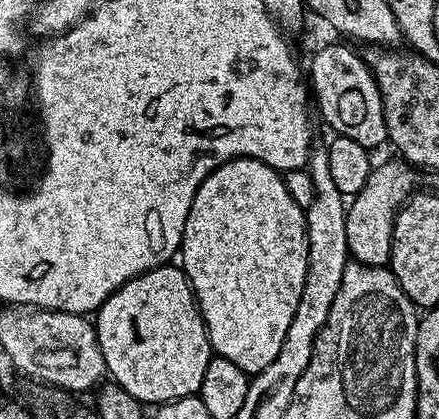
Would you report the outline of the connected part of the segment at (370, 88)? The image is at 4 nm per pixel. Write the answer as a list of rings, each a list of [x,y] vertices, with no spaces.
[[[343,42],[328,43],[320,47],[312,55],[312,79],[310,75],[310,91],[314,96],[314,107],[320,110],[320,115],[333,127],[336,135],[350,137],[350,141],[358,141],[358,145],[375,149],[388,143],[386,117],[382,109],[382,97],[378,85],[372,76],[372,70],[364,62],[361,52],[351,51]]]

